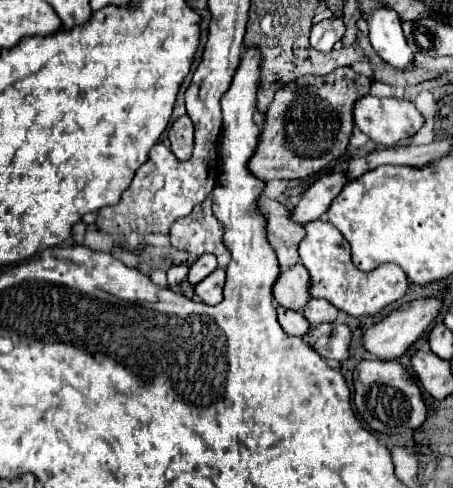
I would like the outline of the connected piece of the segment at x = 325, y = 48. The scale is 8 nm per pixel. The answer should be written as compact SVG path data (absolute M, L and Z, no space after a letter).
M341 18L323 20L323 22L319 22L319 24L313 26L309 42L319 52L331 52L333 44L341 40L343 32L345 32L345 24L343 24Z

